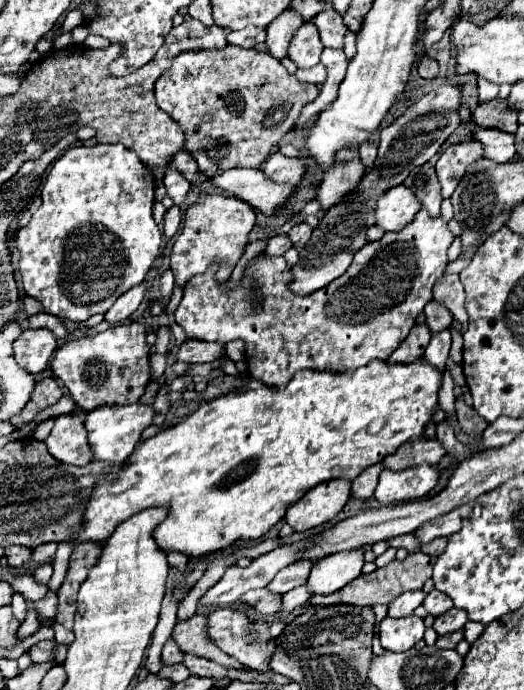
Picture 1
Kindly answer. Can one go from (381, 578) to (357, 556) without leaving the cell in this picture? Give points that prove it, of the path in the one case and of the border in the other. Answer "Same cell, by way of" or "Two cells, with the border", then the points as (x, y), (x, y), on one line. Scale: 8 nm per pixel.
Two cells, with the border (313, 594), (334, 594), (336, 591), (342, 590), (342, 587), (345, 587), (348, 583), (354, 582), (354, 579), (357, 579), (358, 575), (361, 574)

